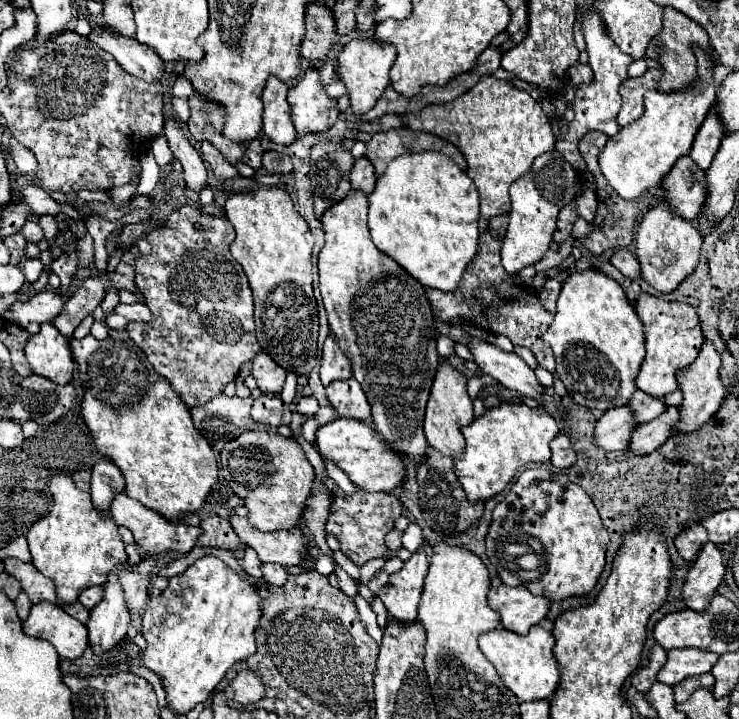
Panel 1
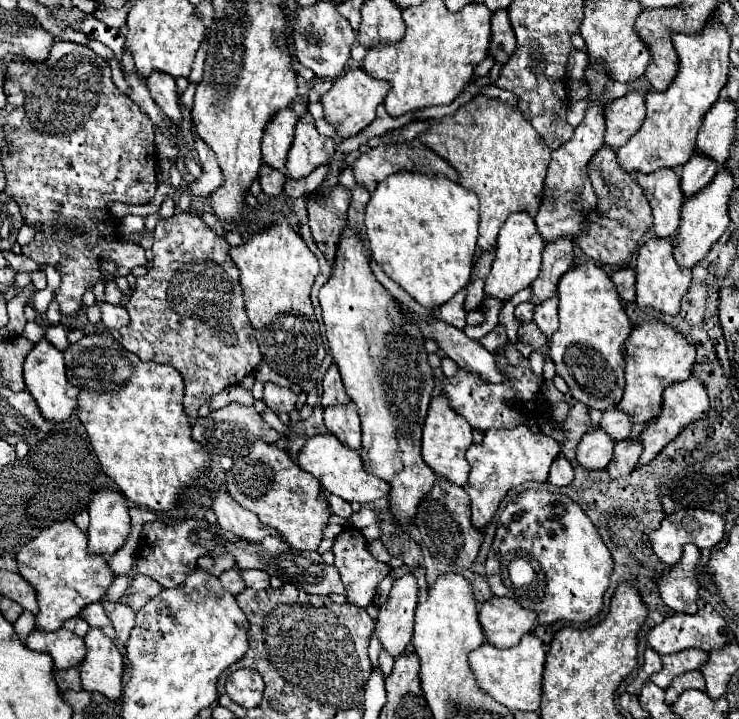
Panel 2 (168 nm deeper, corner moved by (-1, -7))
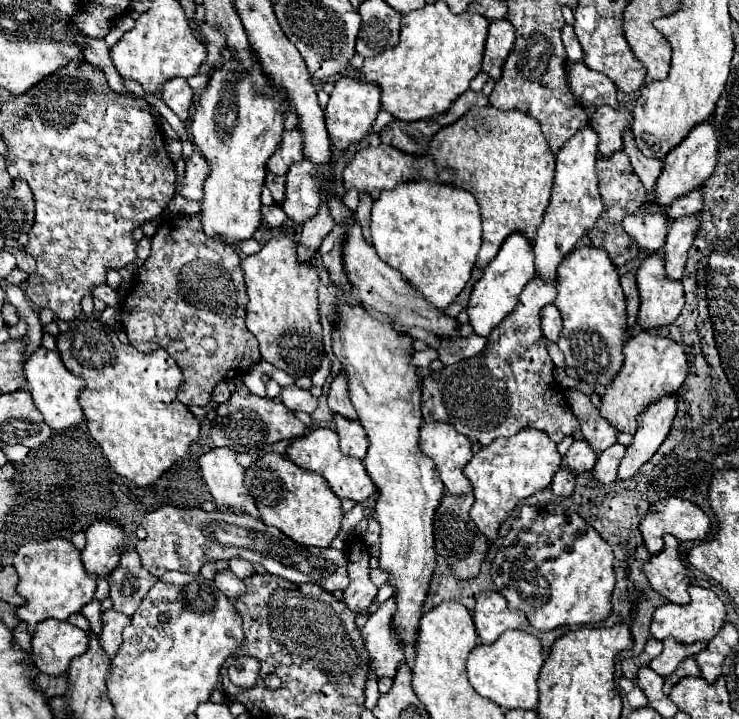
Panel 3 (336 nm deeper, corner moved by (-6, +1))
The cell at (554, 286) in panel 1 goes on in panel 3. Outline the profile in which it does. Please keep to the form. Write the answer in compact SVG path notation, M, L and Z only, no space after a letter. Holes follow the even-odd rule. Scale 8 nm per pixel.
M548 304L540 310L540 320L542 320L542 332L550 342L558 342L560 330L562 330L562 318L560 312L556 310L554 304Z

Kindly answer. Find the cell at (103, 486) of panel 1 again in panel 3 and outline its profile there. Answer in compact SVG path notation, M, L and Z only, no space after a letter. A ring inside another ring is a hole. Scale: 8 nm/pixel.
M96 522L96 526L86 534L86 548L82 550L86 572L96 578L108 576L116 568L122 544L122 530L116 530L116 526L108 526L106 522Z

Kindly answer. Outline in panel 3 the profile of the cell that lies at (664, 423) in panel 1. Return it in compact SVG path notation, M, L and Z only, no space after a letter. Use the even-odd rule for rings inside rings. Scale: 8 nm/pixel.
M614 444L610 446L608 450L604 450L594 468L592 468L592 478L598 482L598 484L610 484L616 480L616 470L618 470L618 464L620 464L620 458L624 456L624 450L626 446L622 444Z

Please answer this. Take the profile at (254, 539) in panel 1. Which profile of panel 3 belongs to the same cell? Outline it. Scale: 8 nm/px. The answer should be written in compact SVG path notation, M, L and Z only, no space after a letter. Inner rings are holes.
M212 448L198 456L198 466L208 484L214 502L222 508L240 508L242 512L258 518L254 500L244 486L246 470L236 462L236 452L230 448Z

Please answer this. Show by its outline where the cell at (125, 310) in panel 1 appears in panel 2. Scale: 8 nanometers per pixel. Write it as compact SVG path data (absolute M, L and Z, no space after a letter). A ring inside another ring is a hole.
M97 302L101 311L101 321L105 324L107 330L119 330L121 326L129 324L131 318L127 312L125 306L113 306L113 304L107 304L107 302Z

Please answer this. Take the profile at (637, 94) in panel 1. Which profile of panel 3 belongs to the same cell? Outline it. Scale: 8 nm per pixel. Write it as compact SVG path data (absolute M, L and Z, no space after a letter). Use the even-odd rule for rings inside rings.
M624 106L596 108L596 112L592 114L592 120L590 120L590 128L600 138L598 152L602 158L610 158L610 154L622 150L622 132L628 128L630 122L632 122L632 114Z

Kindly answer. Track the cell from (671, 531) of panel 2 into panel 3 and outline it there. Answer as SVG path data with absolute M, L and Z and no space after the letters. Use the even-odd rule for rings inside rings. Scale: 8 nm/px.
M678 496L662 498L640 520L644 546L650 554L662 550L662 536L672 534L680 542L702 540L710 532L710 518L692 502Z

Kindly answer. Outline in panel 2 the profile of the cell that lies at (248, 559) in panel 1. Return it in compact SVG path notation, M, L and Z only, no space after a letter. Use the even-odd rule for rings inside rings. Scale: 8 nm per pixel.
M233 566L231 570L227 570L227 572L223 572L219 578L221 578L221 582L223 582L223 586L233 594L233 596L237 596L241 590L245 590L245 582L243 582L243 578L241 578L241 568L239 566Z

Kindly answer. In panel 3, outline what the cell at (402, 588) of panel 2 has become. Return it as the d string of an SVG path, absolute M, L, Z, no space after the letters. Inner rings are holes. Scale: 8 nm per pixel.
M394 598L386 600L386 602L368 618L368 622L366 622L364 628L362 628L362 640L364 640L364 646L366 646L366 650L368 650L370 666L374 668L378 680L380 680L380 678L394 678L394 676L396 676L396 670L398 670L400 664L404 662L404 648L402 648L402 644L400 644L400 642L394 638L394 634L392 634L392 620L390 620L390 616L392 616L394 610L396 610L394 604L396 604Z

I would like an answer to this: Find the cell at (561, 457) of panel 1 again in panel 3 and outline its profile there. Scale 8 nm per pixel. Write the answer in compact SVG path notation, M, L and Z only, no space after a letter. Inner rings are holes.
M562 466L562 468L556 472L550 490L552 490L554 496L572 496L572 492L574 492L574 474L568 474L568 472L564 470L564 466Z

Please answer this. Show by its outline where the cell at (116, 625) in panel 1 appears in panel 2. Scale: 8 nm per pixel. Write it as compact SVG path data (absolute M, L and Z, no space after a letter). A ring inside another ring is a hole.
M91 628L85 636L87 656L81 664L81 682L85 690L95 690L111 700L119 700L123 658L113 640L101 628Z

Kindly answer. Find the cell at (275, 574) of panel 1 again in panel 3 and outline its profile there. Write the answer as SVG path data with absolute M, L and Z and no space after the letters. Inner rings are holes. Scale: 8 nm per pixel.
M234 556L234 558L230 558L230 560L228 560L228 564L230 564L230 570L232 570L232 572L234 572L238 578L242 578L242 580L254 574L252 564L250 564L248 560L244 560L244 558Z

